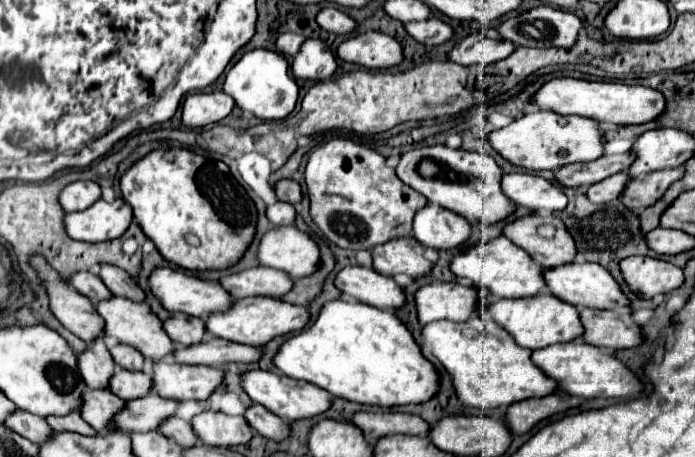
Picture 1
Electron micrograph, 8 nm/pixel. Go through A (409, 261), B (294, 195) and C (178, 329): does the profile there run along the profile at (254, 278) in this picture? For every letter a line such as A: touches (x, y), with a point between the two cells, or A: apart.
A: apart
B: apart
C: apart

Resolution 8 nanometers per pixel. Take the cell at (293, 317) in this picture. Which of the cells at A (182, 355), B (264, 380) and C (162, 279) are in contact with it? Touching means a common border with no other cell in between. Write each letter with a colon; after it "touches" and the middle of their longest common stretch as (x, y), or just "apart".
A: touches (235, 342)
B: apart
C: touches (218, 311)

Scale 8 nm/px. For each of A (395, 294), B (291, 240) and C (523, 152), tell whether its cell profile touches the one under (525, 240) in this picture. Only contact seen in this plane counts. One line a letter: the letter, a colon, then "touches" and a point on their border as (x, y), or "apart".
A: apart
B: apart
C: apart

